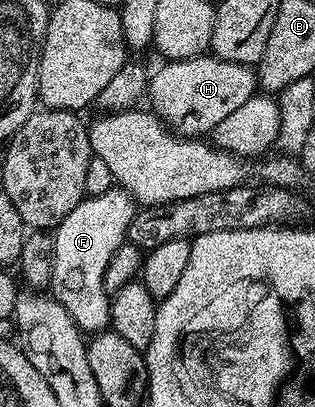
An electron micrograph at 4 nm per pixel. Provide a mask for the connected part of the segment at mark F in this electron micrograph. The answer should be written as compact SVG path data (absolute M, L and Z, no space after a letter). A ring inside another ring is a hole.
M120 186L103 194L87 196L54 229L55 257L53 258L50 291L55 300L69 310L69 318L84 333L102 332L111 323L111 296L106 288L107 268L117 248L126 241L129 222L133 222L137 202Z

